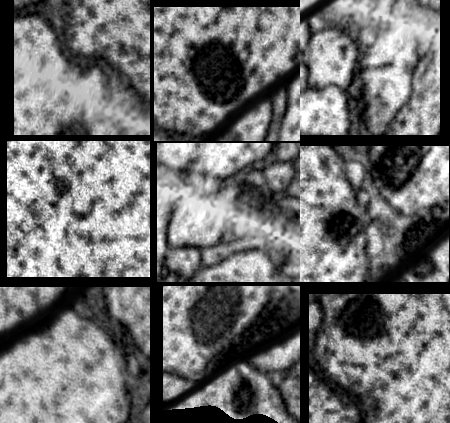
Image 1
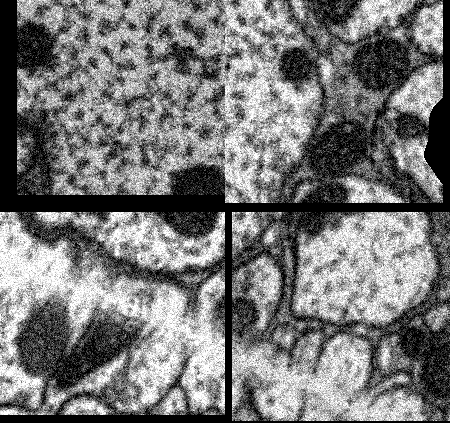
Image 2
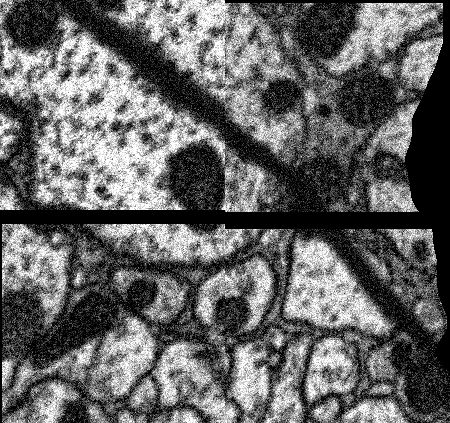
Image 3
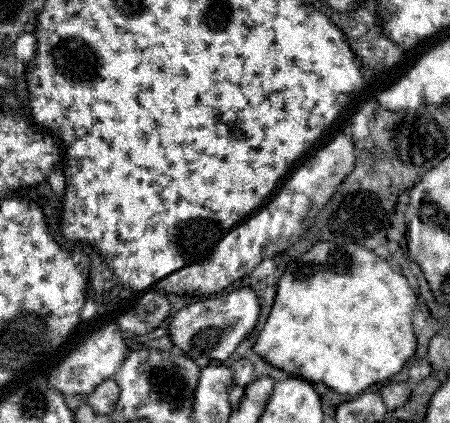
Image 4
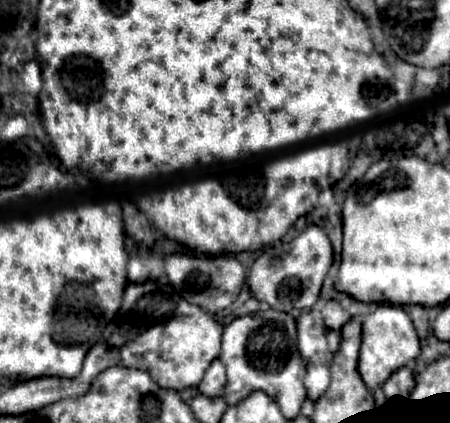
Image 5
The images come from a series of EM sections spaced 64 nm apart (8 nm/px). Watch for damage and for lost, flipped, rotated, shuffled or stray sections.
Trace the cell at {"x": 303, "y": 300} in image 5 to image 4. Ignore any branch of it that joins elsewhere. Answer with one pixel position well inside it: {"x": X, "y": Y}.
{"x": 213, "y": 327}

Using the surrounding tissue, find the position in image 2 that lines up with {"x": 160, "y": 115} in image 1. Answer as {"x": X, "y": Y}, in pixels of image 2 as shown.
{"x": 139, "y": 257}

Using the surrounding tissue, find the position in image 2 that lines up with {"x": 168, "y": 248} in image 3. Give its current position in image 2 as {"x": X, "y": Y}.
{"x": 164, "y": 257}

